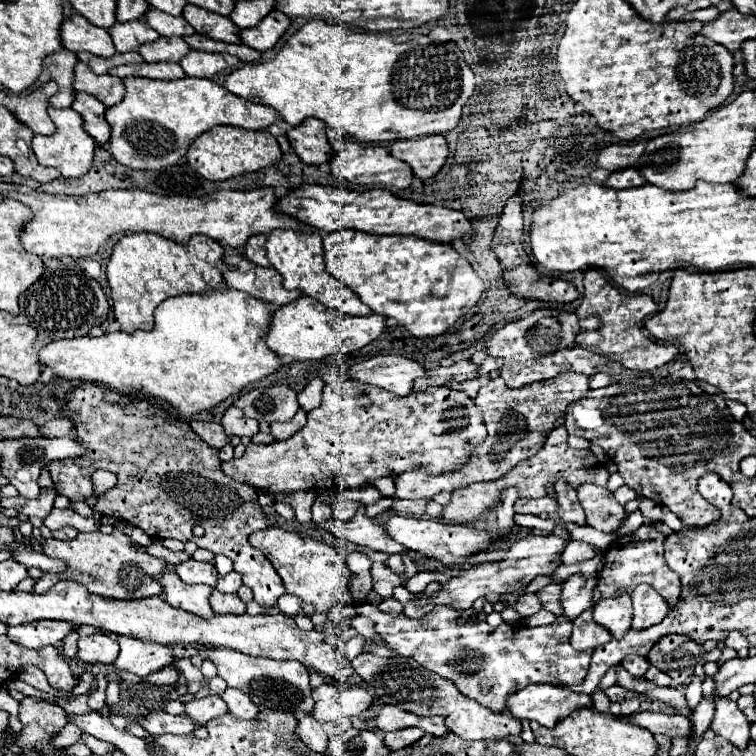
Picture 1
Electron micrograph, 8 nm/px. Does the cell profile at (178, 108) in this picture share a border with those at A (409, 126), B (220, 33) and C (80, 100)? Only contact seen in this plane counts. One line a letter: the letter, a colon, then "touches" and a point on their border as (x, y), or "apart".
A: touches (251, 100)
B: apart
C: touches (107, 124)

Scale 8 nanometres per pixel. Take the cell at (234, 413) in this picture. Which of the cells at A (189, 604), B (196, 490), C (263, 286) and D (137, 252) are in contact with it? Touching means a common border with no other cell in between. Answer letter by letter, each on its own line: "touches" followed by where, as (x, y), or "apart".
A: apart
B: apart
C: apart
D: apart

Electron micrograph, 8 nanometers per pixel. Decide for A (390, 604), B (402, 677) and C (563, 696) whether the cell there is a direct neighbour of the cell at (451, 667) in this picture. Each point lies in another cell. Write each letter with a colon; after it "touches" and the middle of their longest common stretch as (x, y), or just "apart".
A: touches (389, 614)
B: touches (447, 680)
C: touches (530, 685)

